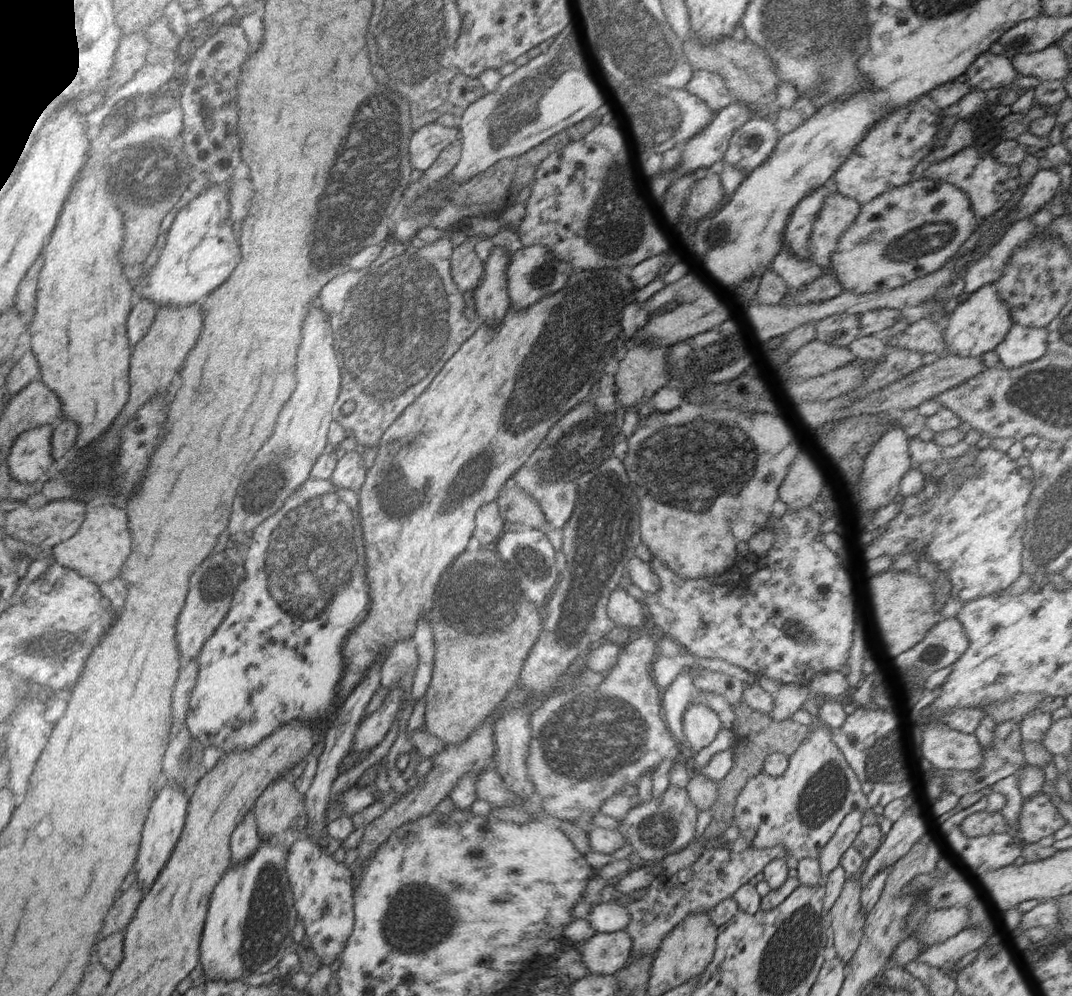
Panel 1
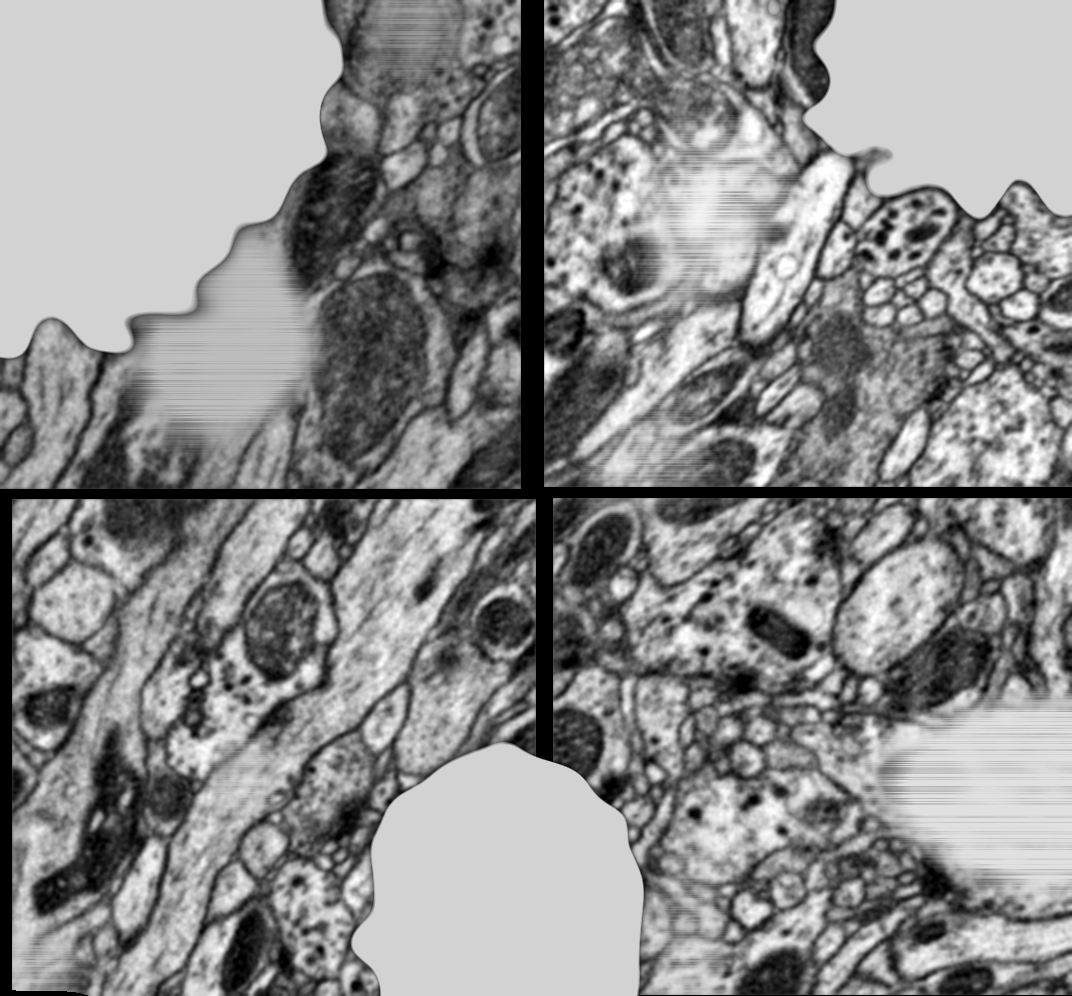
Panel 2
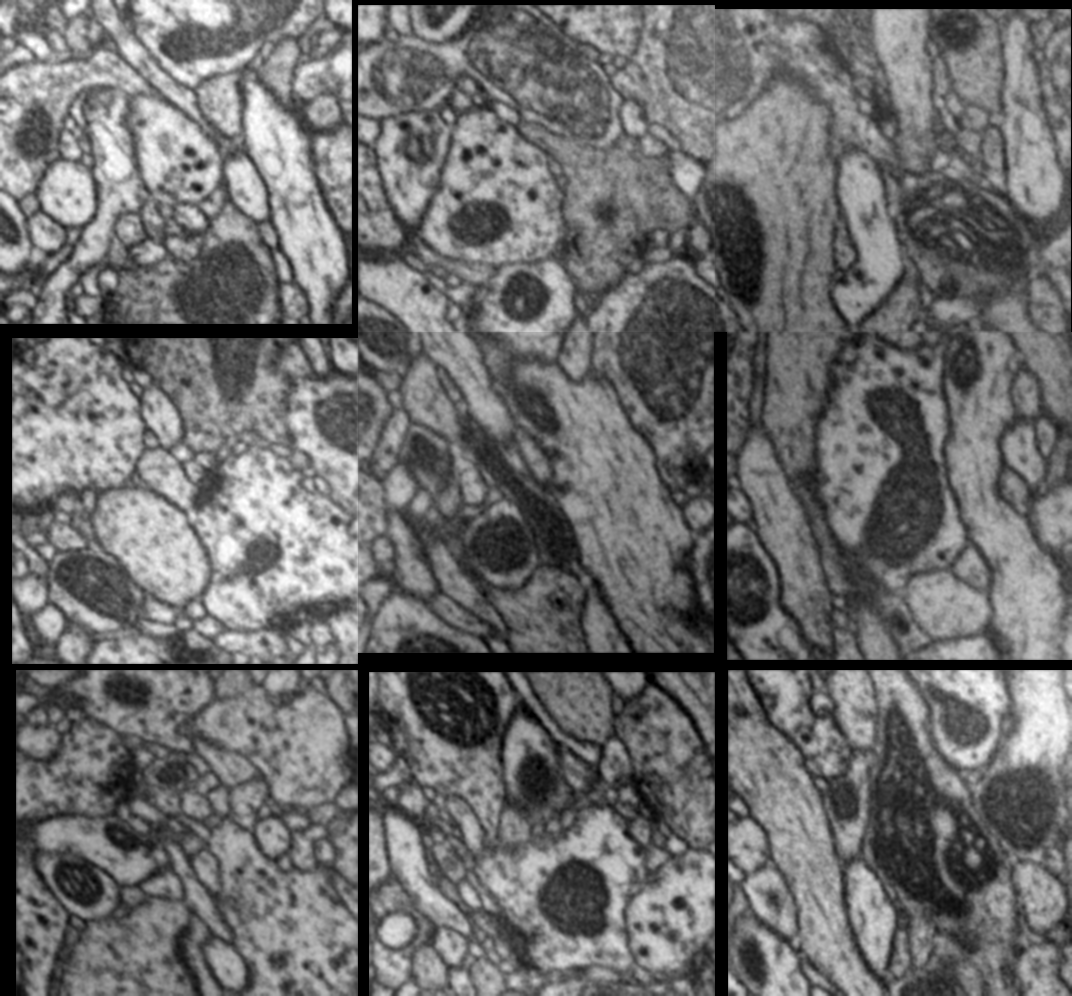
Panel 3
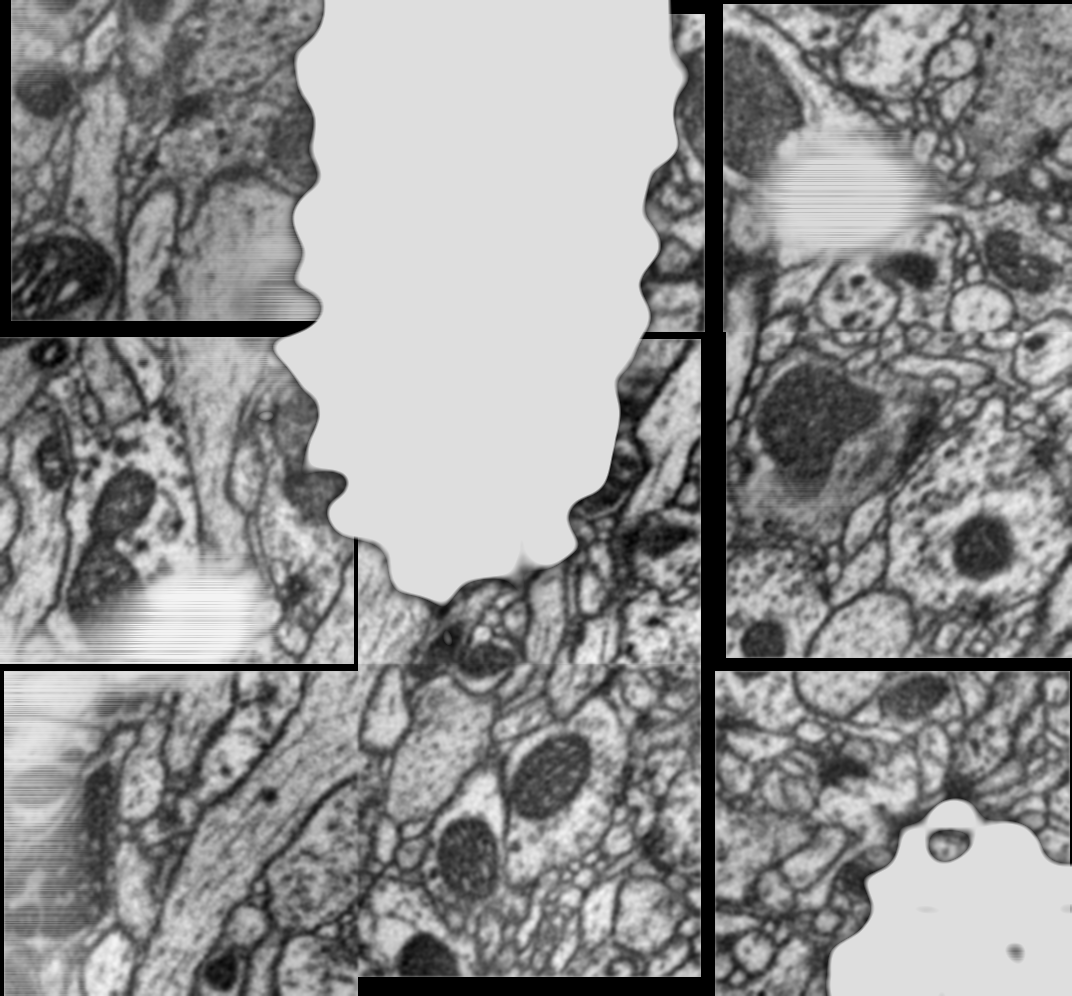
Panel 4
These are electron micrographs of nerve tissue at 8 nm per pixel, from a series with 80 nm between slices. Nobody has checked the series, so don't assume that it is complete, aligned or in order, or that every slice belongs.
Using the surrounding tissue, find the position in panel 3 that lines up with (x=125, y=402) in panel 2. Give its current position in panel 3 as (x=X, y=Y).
(x=908, y=427)

